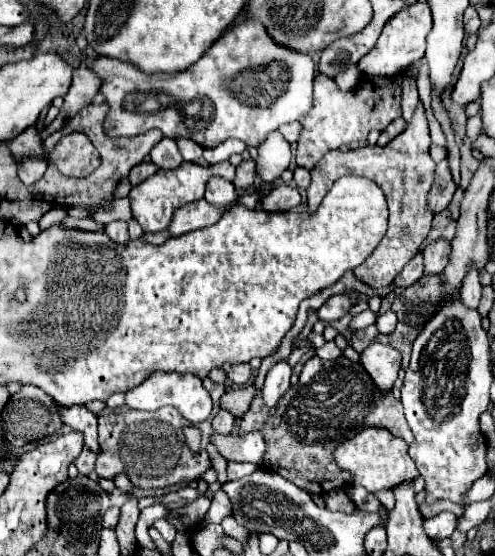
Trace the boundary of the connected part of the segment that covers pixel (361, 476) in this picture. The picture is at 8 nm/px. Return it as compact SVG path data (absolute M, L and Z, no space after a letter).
M367 427L361 433L357 433L355 437L343 441L333 451L333 457L339 469L349 471L353 475L353 485L361 485L369 493L377 493L383 489L395 489L397 485L419 477L415 463L411 461L407 453L407 443L401 437L391 435L383 427Z

